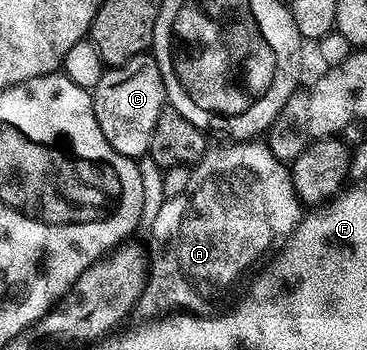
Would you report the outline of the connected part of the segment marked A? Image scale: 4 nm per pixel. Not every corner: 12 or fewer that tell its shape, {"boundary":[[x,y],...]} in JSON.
{"boundary":[[265,143],[211,147],[148,230],[136,305],[210,314],[304,215]]}

